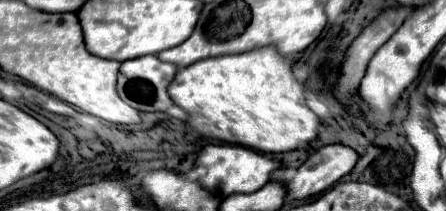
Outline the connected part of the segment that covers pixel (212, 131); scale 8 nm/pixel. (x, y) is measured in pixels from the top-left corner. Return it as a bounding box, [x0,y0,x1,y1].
[170,46,320,154]

